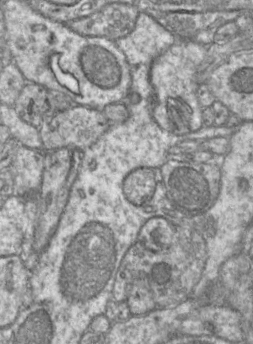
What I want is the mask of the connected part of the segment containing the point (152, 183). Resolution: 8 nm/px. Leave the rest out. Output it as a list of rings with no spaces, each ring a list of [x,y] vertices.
[[[138,168],[123,181],[123,192],[129,202],[141,206],[154,195],[159,178],[159,170]]]

